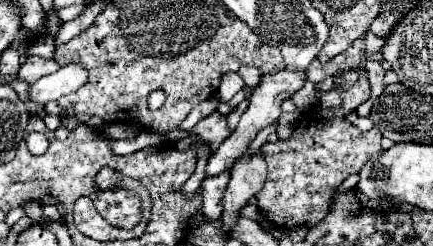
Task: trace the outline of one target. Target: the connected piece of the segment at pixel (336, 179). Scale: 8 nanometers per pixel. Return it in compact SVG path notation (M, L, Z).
M358 69L358 81L350 89L334 87L342 97L342 107L326 109L320 103L314 103L300 115L300 121L288 139L276 143L266 143L262 147L262 157L266 157L268 177L258 191L258 207L266 219L282 229L294 227L314 227L326 213L330 199L352 173L358 173L370 157L378 157L384 149L380 147L382 133L374 127L362 133L352 123L346 123L346 115L356 111L360 103L368 101L372 91L364 69Z

